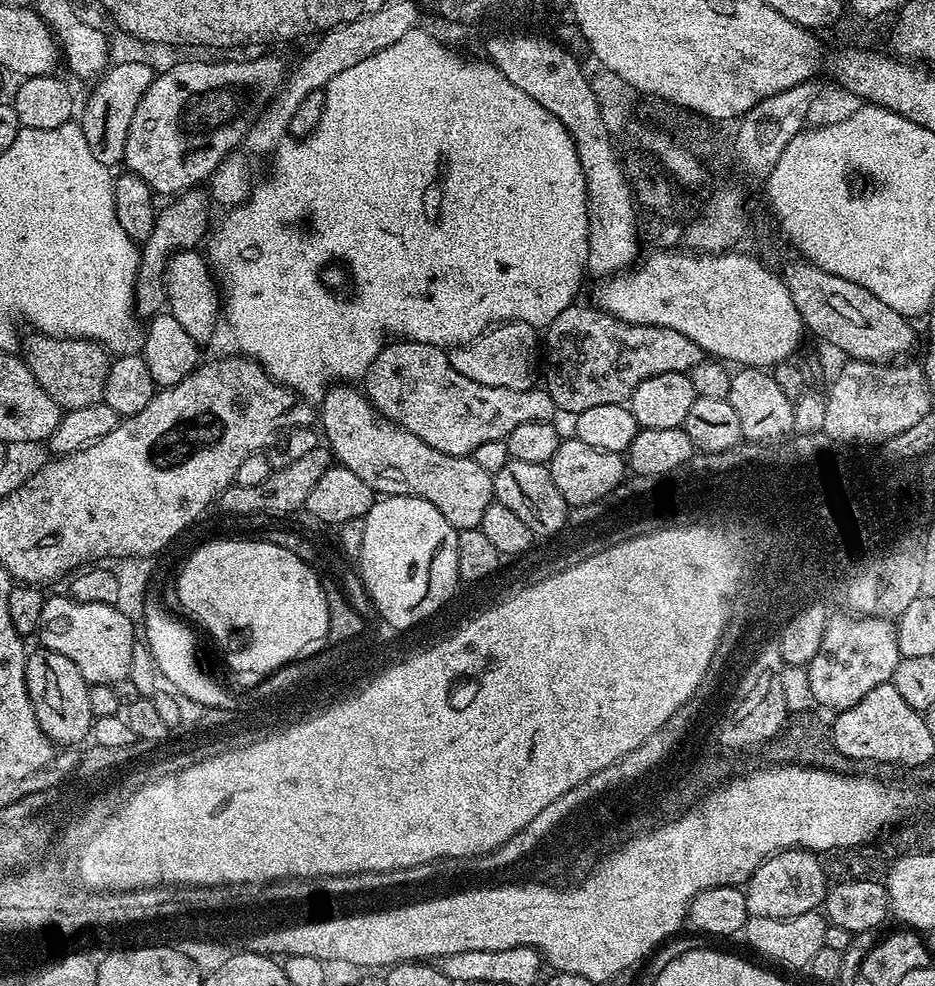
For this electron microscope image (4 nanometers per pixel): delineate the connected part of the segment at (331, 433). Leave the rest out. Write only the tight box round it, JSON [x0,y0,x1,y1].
[320,386,494,530]

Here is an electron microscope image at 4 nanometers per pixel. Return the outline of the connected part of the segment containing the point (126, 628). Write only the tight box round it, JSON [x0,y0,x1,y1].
[38,595,136,686]

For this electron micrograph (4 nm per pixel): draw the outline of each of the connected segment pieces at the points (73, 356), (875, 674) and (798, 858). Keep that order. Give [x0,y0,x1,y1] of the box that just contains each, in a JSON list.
[[22,335,110,410],[806,614,902,713],[743,848,830,920]]

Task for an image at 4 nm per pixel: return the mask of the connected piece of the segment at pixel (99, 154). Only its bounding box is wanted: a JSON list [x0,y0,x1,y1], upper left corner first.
[78,62,154,166]

